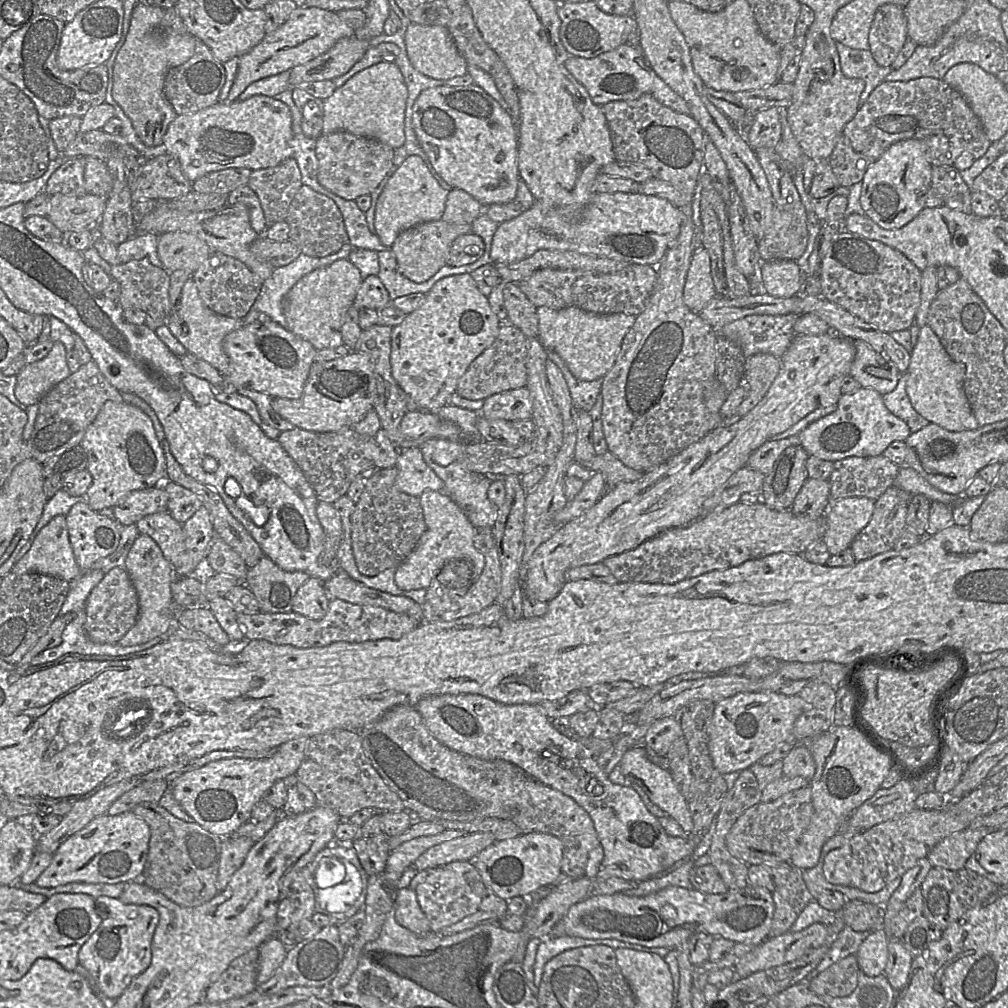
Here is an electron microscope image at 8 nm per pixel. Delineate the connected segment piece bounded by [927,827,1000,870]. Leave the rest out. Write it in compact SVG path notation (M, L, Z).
M979 827L953 833L941 840L928 854L933 867L961 870L976 850L979 842L989 833L1000 828Z

